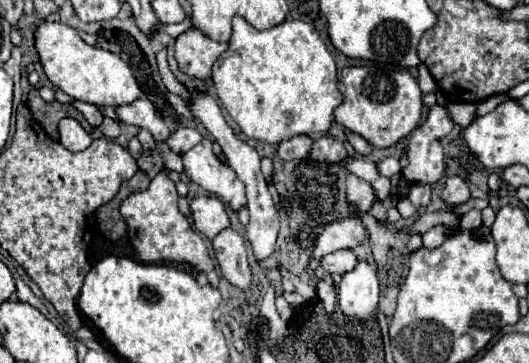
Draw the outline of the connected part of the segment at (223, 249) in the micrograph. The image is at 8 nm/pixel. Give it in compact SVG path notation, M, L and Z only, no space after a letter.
M224 228L212 240L212 246L214 246L214 254L216 254L222 276L238 288L248 288L250 268L248 268L244 238L236 230Z

